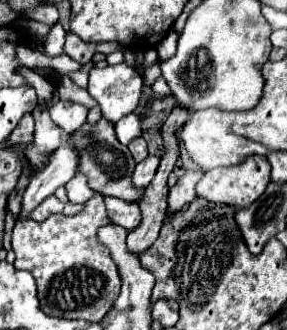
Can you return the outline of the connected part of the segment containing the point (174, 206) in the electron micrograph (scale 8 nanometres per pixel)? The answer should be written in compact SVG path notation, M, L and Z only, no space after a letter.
M187 170L187 172L177 180L177 184L169 190L169 198L167 198L167 214L169 214L169 218L171 218L175 212L187 208L187 206L193 202L193 198L197 196L197 194L195 194L195 184L199 182L201 176L203 176L201 170Z

